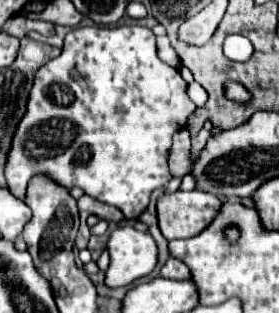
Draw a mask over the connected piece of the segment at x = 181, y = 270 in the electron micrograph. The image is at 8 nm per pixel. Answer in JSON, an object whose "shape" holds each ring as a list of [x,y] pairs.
{"shape":[[[169,257],[167,263],[161,267],[161,275],[167,277],[167,279],[177,279],[177,281],[191,277],[189,267],[181,259],[173,259],[173,257]]]}

